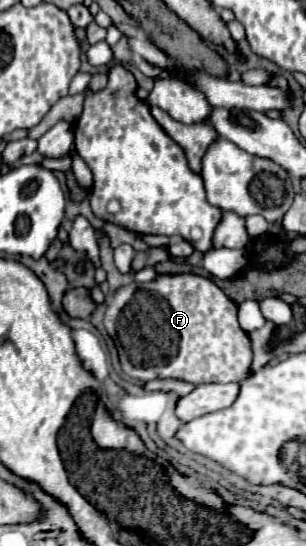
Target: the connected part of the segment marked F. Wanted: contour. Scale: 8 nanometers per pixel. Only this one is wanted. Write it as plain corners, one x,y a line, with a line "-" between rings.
179,273
161,275
151,283
121,287
113,295
113,305
107,305
103,325
119,351
121,369
135,379
181,379
187,383
241,383
251,375
251,341
237,323
237,305
207,277

